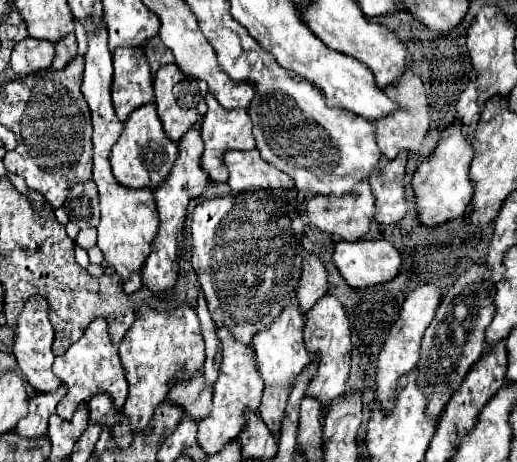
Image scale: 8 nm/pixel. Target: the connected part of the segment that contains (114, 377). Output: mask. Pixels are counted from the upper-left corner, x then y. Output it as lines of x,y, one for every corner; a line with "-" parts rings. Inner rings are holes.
104,317
94,319
86,327
84,335
74,345
70,345
68,351
58,361
54,361
52,369
62,379
62,383
68,385
68,395
56,407
56,413
62,419
70,419
72,413
76,411
78,403
88,401
92,395
96,395
100,391
106,391
114,397
116,409
124,407
124,401
126,401
126,395
128,395
128,381
126,381
126,373
124,373
124,367
122,367
122,361
120,361
120,355
118,355
118,347
110,339
108,321
104,321

